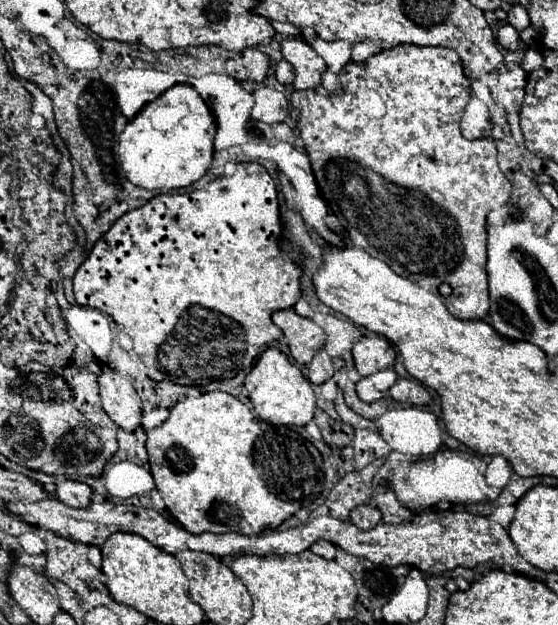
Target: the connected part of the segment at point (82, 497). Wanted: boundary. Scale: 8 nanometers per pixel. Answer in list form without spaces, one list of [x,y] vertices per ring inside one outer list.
[[[61,481],[57,483],[55,497],[59,503],[69,505],[69,507],[85,507],[91,497],[91,487],[81,483],[81,481]]]

